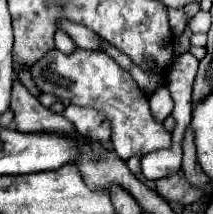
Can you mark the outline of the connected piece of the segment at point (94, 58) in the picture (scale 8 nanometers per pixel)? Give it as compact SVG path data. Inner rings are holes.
M53 48L33 66L29 66L29 72L39 92L47 92L57 96L57 100L69 100L75 106L89 106L101 112L105 120L111 122L111 142L123 160L129 160L135 154L169 148L171 134L163 128L163 124L153 120L147 96L135 84L131 74L123 70L109 54L83 48L63 54Z

